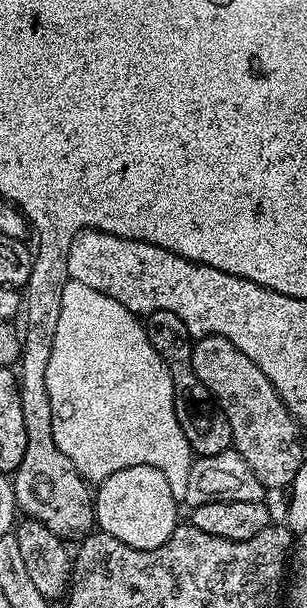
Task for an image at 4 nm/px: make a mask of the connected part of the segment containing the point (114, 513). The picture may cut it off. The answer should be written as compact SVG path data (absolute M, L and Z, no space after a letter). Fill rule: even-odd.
M151 465L130 466L129 469L110 474L98 484L94 500L98 528L139 550L161 547L179 524L179 501L173 497L165 475Z

